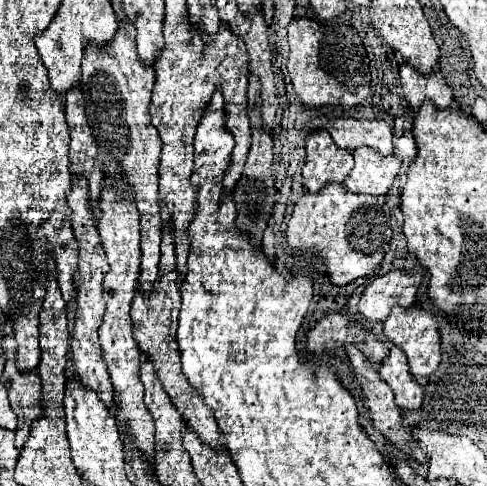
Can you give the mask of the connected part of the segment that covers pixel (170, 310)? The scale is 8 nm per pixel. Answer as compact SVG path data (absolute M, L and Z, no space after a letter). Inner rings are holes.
M164 228L160 250L162 250L160 274L158 274L158 280L154 282L152 294L148 298L134 296L134 302L132 302L130 318L132 318L132 328L134 328L132 330L134 340L140 348L140 352L146 356L146 360L150 360L154 364L156 376L162 382L164 392L170 396L174 408L180 412L186 426L190 430L194 430L204 444L212 446L214 450L224 450L222 432L216 426L214 412L198 398L198 394L194 392L194 388L190 386L190 382L186 380L186 376L180 370L180 350L178 350L178 342L176 342L176 320L178 320L178 312L180 312L180 292L176 286L178 272L176 272L176 256L174 256L174 236L172 236L170 228Z

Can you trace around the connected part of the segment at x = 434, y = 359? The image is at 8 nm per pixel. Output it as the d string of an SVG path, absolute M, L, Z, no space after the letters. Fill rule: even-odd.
M394 306L388 320L384 322L382 330L384 338L390 340L394 346L402 348L404 354L408 356L408 368L412 376L430 376L438 364L440 364L440 338L438 338L438 322L432 312L422 310L422 308L400 308Z

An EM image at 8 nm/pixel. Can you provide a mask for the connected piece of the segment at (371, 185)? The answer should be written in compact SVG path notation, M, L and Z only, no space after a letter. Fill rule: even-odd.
M360 146L352 154L356 164L344 186L356 194L386 196L400 170L400 160L396 156L382 156L368 146Z

